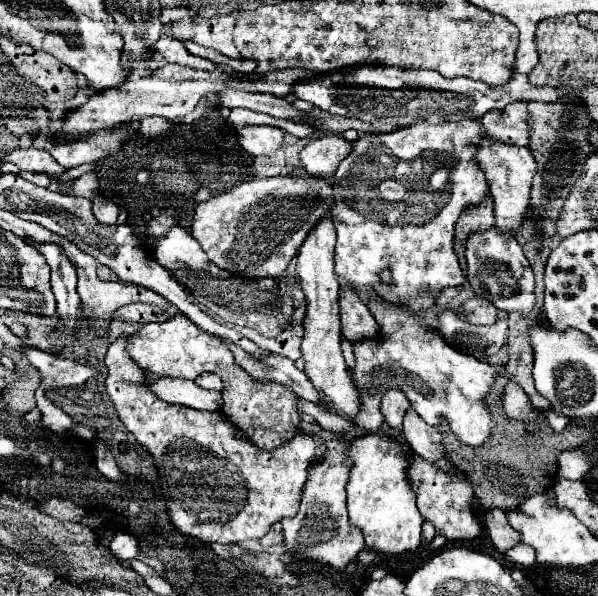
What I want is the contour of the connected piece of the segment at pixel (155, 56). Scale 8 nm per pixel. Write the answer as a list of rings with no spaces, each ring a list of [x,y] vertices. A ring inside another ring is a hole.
[[[165,23],[165,29],[161,31],[159,39],[155,45],[149,47],[149,59],[145,61],[145,67],[149,71],[153,69],[159,69],[167,63],[177,63],[177,65],[189,65],[189,67],[197,67],[197,69],[215,69],[217,65],[207,61],[207,59],[201,59],[201,57],[193,57],[191,53],[185,51],[183,43],[179,39],[175,39],[169,31],[169,23]]]

